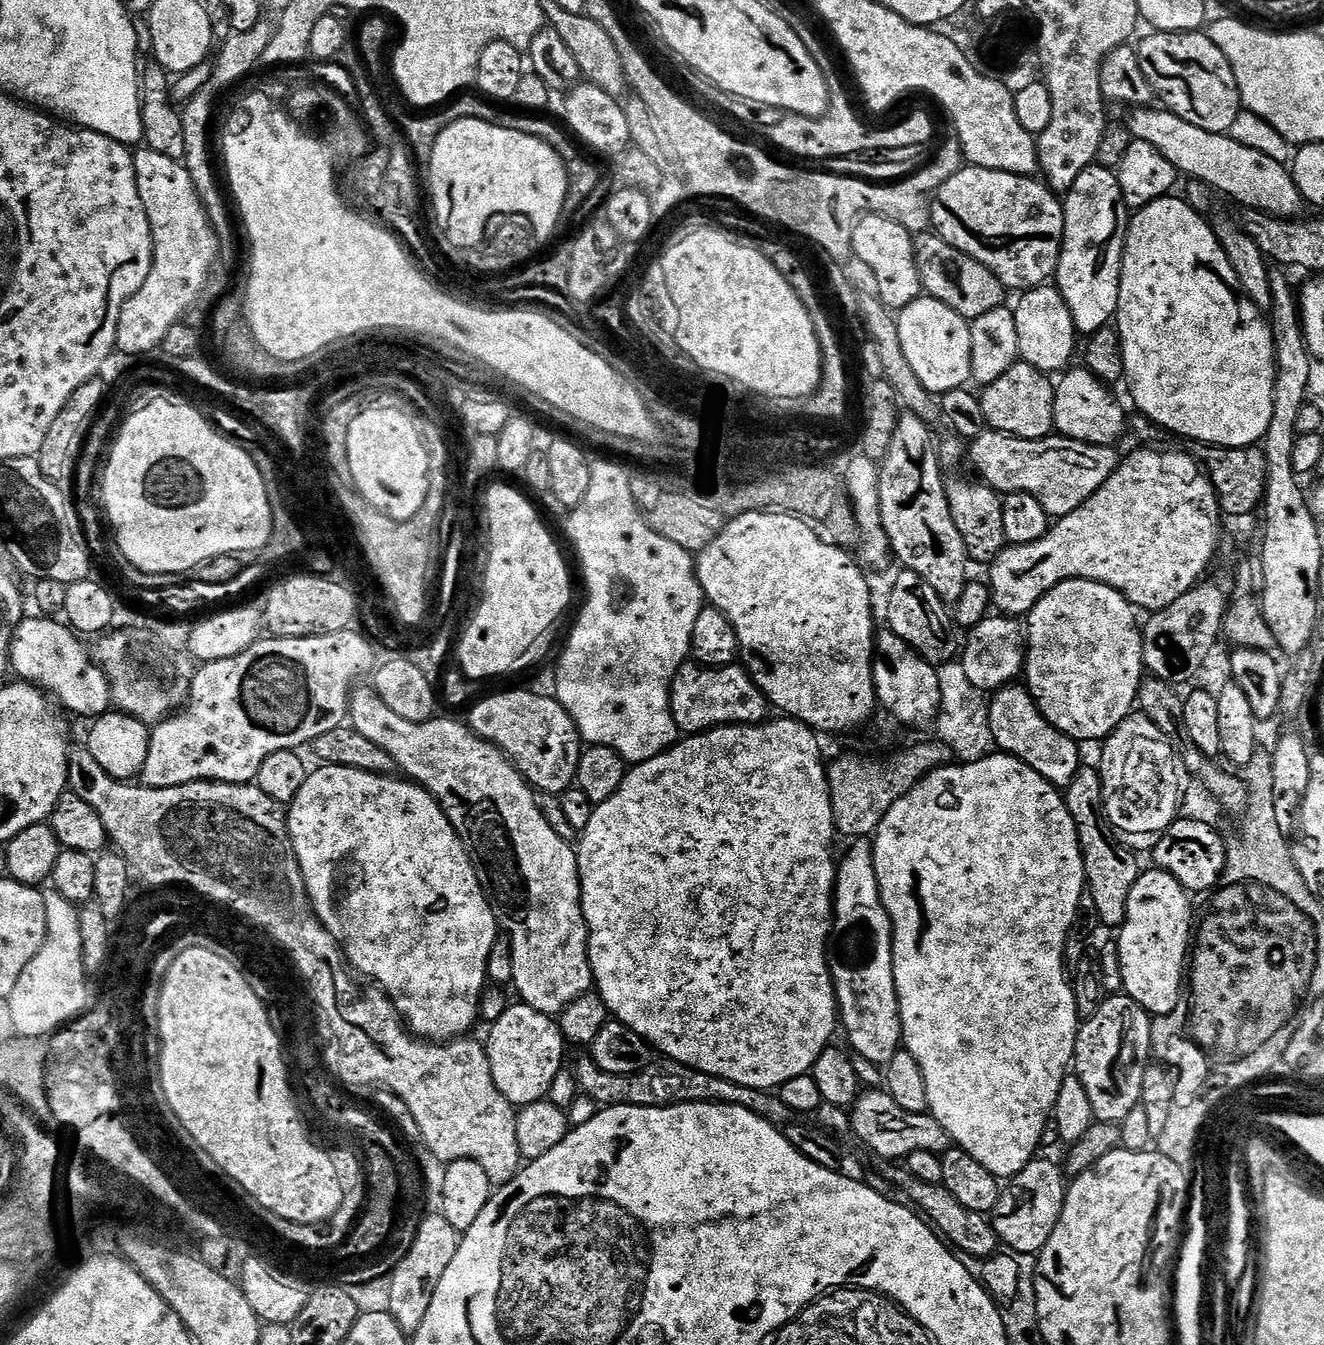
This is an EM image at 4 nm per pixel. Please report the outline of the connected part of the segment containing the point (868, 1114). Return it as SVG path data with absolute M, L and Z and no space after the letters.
M864 1090L850 1109L852 1132L884 1162L900 1162L918 1150L943 1154L950 1147L948 1131L930 1114L910 1114L883 1090Z

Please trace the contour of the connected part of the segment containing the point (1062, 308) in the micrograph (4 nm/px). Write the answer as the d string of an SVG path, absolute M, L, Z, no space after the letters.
M1055 286L1030 288L1021 296L1024 297L1014 304L1020 360L1045 374L1063 373L1073 363L1072 355L1078 352L1078 333L1070 306L1066 306L1060 289Z

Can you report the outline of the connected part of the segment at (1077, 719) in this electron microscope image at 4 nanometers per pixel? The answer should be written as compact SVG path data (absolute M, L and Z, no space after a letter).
M1067 580L1058 586L1054 586L1050 591L1033 606L1032 611L1026 617L1026 687L1029 694L1034 698L1038 710L1058 729L1062 734L1066 734L1070 739L1077 742L1084 740L1097 740L1103 742L1115 728L1128 716L1133 715L1137 707L1136 695L1140 689L1140 681L1146 675L1144 666L1144 637L1141 625L1136 625L1137 609L1118 590L1114 590L1105 584L1099 584L1093 580Z

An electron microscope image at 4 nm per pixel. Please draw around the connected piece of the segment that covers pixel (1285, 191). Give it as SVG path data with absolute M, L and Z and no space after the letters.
M1136 106L1126 117L1126 123L1133 140L1150 142L1170 166L1174 166L1181 177L1188 180L1201 180L1212 188L1213 193L1229 196L1237 200L1240 208L1253 208L1265 212L1267 216L1296 218L1306 208L1304 195L1298 190L1291 171L1282 162L1274 162L1242 142L1234 142L1231 134L1202 130L1190 126L1186 118L1169 112L1163 106Z

